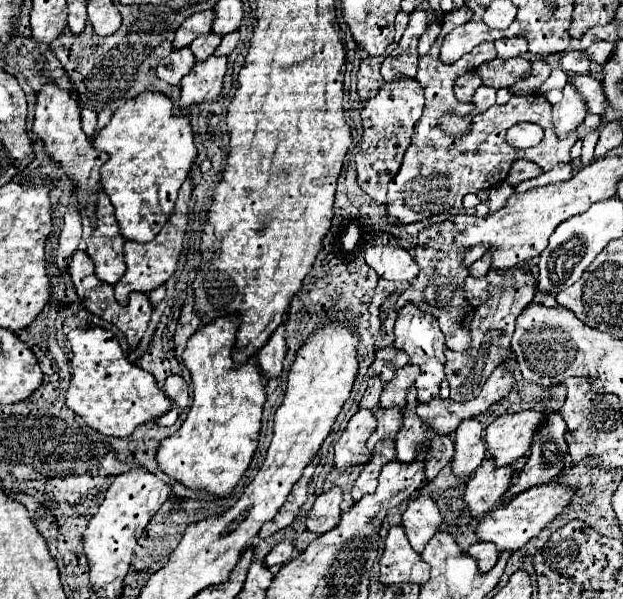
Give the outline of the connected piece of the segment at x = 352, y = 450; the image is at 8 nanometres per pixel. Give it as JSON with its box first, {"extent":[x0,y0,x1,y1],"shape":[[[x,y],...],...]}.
{"extent":[334,410,376,470],"shape":[[[358,410],[346,430],[342,432],[340,440],[334,446],[334,468],[346,470],[356,464],[366,464],[370,460],[370,454],[366,450],[366,440],[374,432],[376,418],[370,410]]]}

